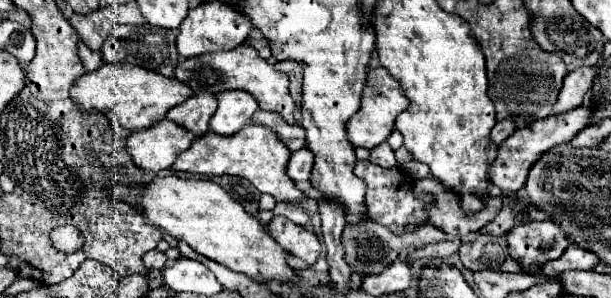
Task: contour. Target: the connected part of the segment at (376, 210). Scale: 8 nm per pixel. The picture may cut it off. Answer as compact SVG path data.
M358 161L356 169L354 169L354 175L364 179L366 185L368 185L368 191L366 191L366 215L374 221L374 223L380 223L384 227L388 227L390 231L412 231L420 225L426 225L428 223L428 211L426 211L426 205L432 203L430 197L424 197L424 199L418 199L412 194L412 183L410 181L404 181L402 175L398 177L396 175L396 167L390 167L390 169L384 169L384 167L378 167L378 165L372 165L370 161Z

